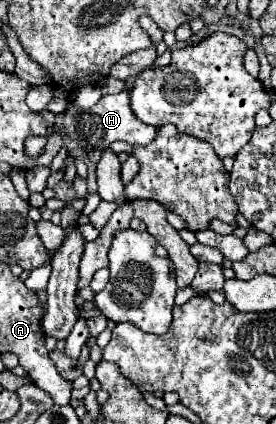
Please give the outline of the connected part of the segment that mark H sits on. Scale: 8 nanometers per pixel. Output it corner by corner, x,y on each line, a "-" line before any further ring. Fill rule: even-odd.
122,91
118,95
106,95
102,97
90,111
78,111
72,105
64,113
64,133
74,139
84,151
94,149
106,149
114,141
126,141
132,145
148,145
156,137
156,127
142,123
130,109
130,93

